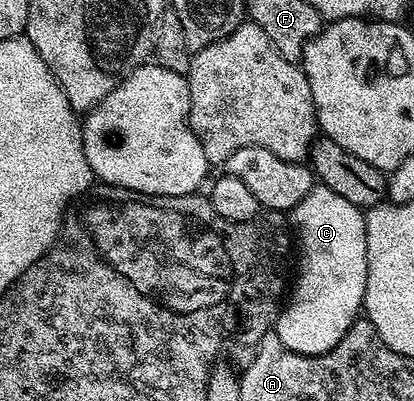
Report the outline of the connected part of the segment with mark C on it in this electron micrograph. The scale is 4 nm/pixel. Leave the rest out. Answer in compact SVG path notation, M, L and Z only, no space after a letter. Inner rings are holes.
M317 183L308 191L306 198L302 198L302 202L292 208L290 224L298 248L300 244L300 269L296 272L296 285L293 288L291 285L290 295L281 307L274 325L277 338L290 350L303 356L320 356L338 346L340 339L351 330L361 315L368 277L368 239L364 218L362 209L322 183Z

